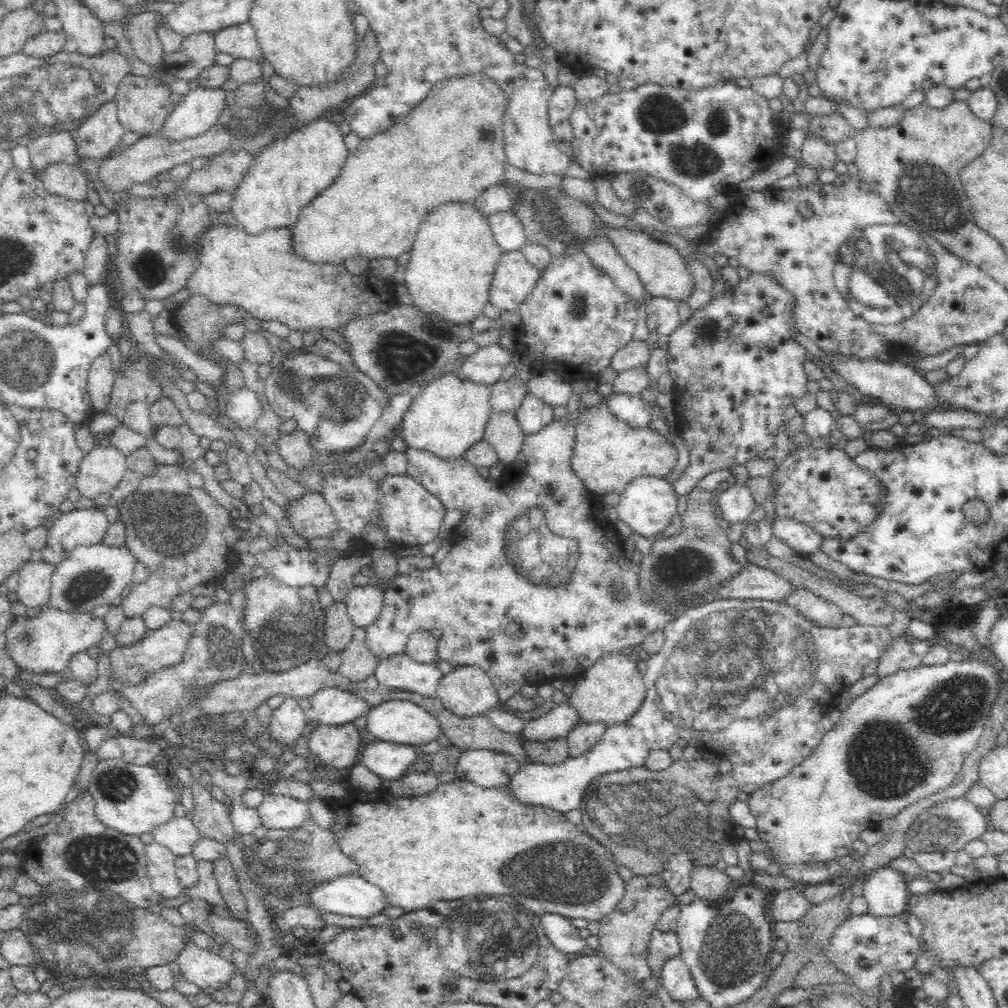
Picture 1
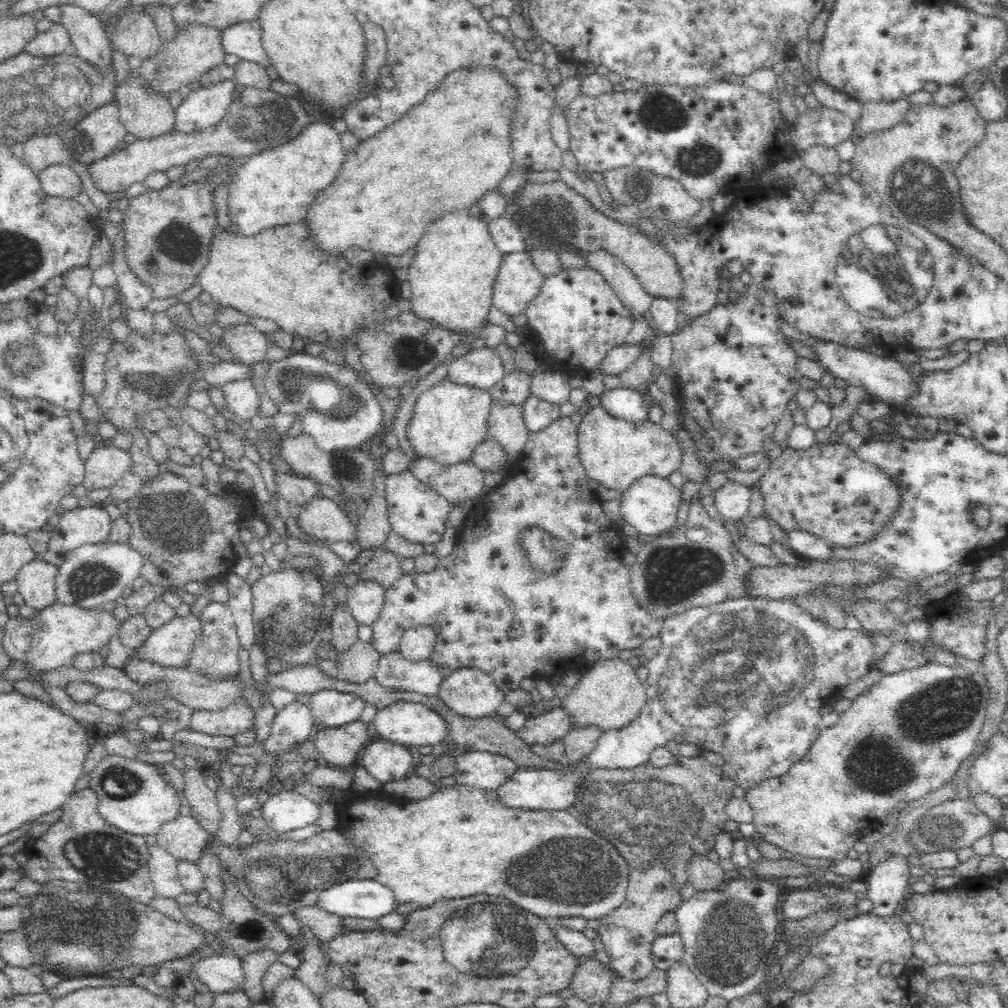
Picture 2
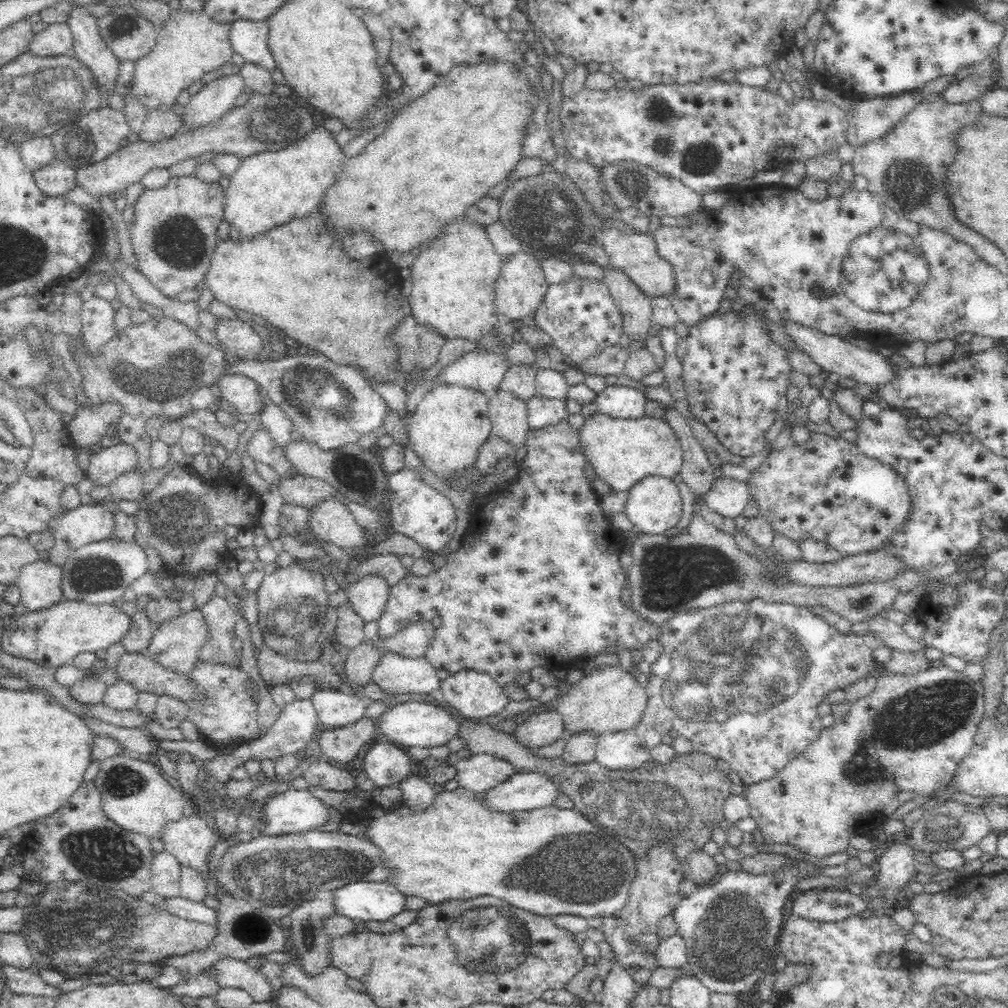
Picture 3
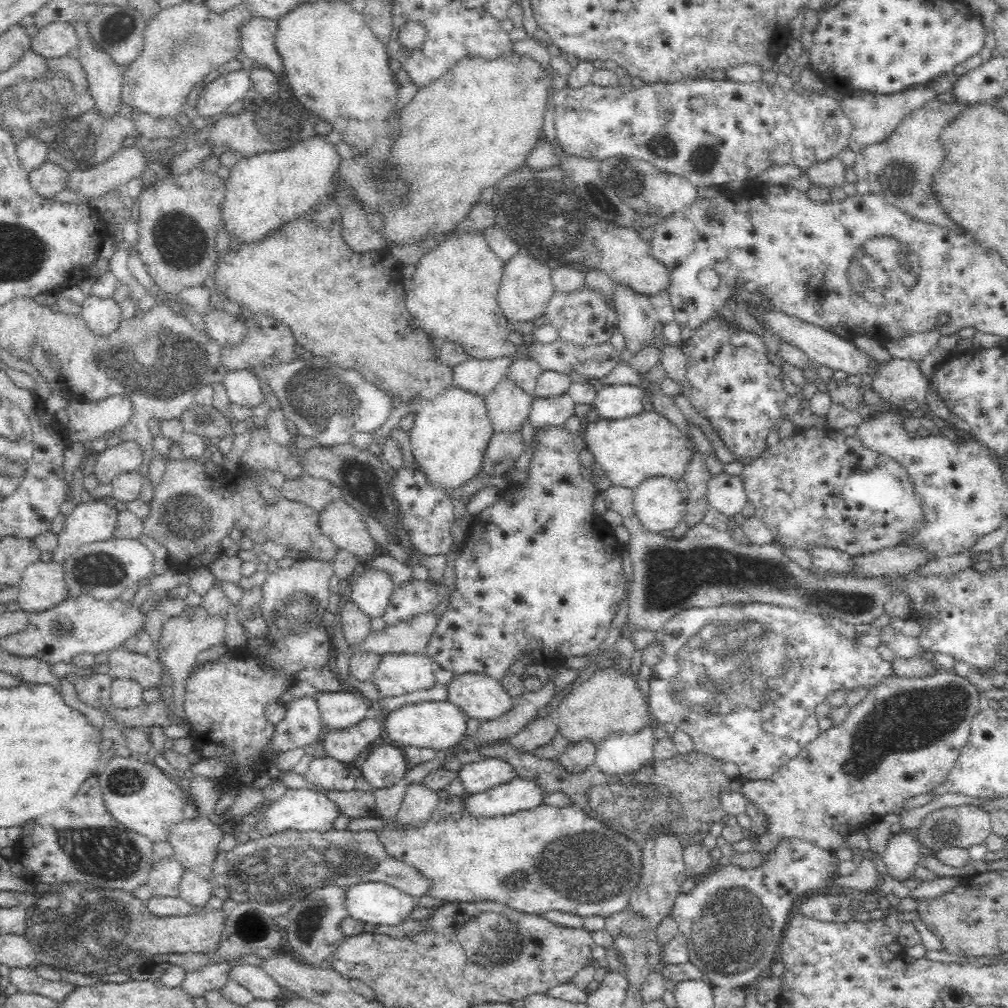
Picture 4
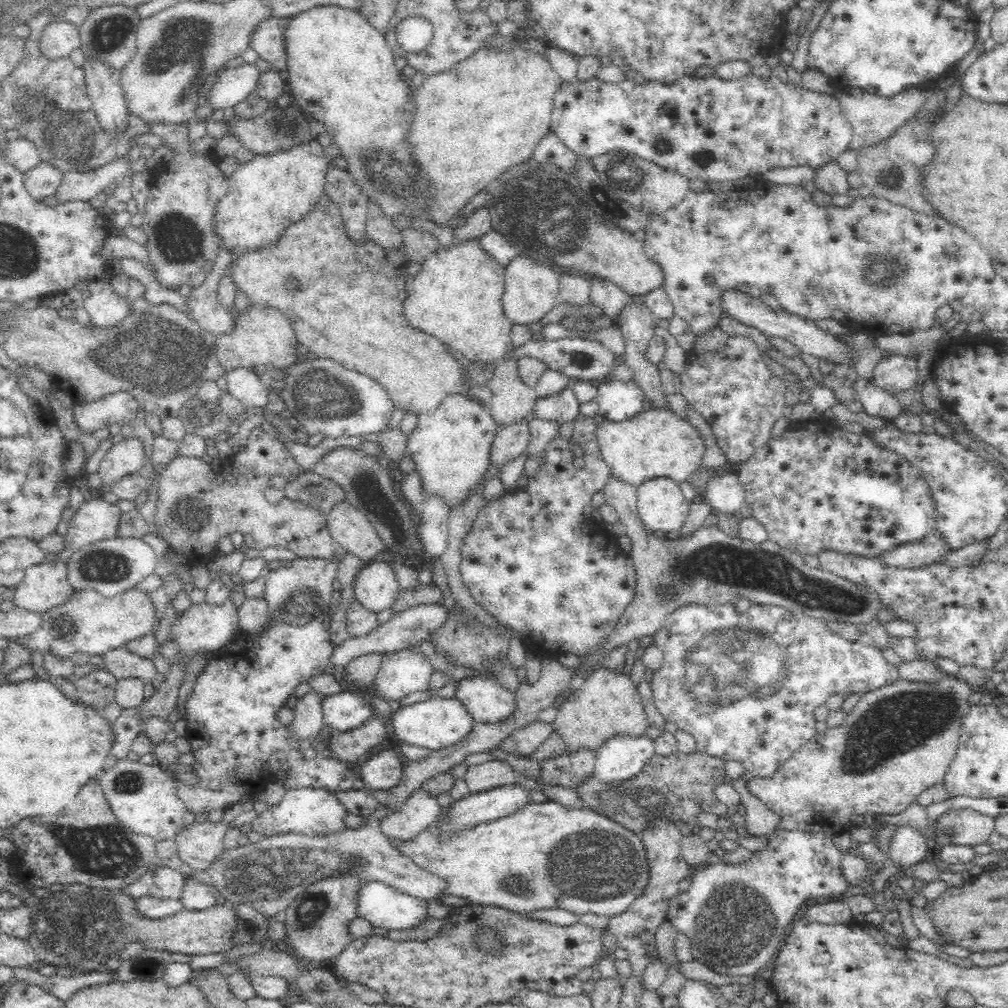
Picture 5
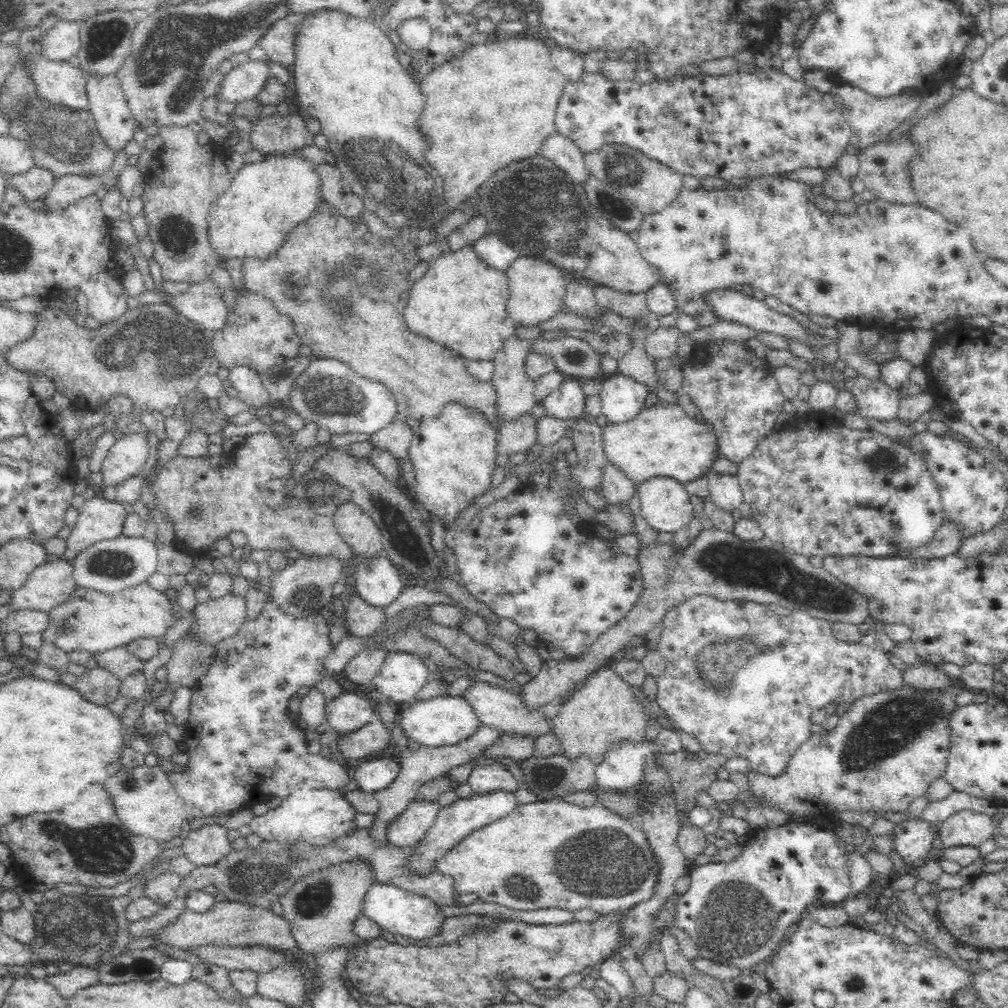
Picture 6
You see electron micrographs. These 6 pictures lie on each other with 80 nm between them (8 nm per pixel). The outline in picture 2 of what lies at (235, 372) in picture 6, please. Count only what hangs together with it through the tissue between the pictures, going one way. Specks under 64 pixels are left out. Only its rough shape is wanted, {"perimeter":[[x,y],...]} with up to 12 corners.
{"perimeter":[[250,378],[221,388],[226,413],[237,421],[261,417],[260,397]]}

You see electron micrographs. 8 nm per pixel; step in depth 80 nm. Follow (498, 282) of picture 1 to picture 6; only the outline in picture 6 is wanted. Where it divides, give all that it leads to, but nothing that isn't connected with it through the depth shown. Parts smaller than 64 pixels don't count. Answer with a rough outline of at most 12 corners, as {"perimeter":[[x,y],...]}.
{"perimeter":[[518,256],[505,309],[520,326],[555,316],[569,275]]}

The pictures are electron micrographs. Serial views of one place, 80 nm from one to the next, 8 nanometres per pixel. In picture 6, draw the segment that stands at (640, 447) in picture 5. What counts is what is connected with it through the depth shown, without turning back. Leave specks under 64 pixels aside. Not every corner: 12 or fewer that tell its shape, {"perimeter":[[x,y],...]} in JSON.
{"perimeter":[[667,402],[601,431],[635,486],[685,485],[719,454],[712,425]]}

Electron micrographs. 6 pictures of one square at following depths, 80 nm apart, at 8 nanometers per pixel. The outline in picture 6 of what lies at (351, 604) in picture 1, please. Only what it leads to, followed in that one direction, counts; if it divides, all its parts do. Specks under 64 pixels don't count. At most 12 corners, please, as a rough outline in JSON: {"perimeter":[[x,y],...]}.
{"perimeter":[[383,553],[360,561],[358,597],[382,608],[404,588],[401,569]]}

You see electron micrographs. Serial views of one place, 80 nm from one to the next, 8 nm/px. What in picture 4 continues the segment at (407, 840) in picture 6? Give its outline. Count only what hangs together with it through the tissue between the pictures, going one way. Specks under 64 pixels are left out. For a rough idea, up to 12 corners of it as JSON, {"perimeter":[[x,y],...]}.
{"perimeter":[[423,782],[410,783],[397,814],[412,826],[430,818],[439,797]]}

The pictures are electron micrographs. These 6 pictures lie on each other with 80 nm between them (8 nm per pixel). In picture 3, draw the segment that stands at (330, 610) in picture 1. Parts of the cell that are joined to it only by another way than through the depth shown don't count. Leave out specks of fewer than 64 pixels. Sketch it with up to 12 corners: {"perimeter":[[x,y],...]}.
{"perimeter":[[350,601],[337,606],[334,640],[349,650],[364,640],[364,622]]}

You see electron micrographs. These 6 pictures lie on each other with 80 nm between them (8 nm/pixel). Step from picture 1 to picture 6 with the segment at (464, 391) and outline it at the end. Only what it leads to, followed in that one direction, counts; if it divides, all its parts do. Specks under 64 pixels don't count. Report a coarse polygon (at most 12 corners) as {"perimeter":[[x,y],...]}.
{"perimeter":[[446,402],[408,448],[412,496],[454,523],[491,489],[498,429]]}

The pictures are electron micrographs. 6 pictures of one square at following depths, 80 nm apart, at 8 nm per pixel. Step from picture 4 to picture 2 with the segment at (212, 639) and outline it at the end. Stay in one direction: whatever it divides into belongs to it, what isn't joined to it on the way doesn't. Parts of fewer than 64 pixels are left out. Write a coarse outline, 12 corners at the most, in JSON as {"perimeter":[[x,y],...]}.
{"perimeter":[[193,613],[153,630],[136,657],[163,667],[188,662],[200,620]]}

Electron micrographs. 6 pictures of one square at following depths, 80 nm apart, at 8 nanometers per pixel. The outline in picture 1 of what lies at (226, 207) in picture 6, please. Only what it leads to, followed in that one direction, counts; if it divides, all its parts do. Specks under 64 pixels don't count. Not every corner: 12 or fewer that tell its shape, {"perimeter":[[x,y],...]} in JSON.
{"perimeter":[[325,116],[268,145],[232,192],[252,235],[291,227],[349,154]]}

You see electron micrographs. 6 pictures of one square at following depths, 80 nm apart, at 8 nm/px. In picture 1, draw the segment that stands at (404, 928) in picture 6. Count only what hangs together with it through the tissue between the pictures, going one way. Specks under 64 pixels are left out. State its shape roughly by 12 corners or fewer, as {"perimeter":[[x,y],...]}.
{"perimeter":[[358,874],[310,890],[326,912],[368,918],[386,895]]}

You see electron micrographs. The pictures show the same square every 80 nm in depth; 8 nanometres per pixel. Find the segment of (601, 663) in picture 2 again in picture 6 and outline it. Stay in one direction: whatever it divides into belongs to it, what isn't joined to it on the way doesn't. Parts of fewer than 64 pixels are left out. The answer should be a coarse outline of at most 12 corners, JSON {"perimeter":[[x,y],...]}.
{"perimeter":[[607,664],[552,720],[568,759],[645,740],[634,688]]}

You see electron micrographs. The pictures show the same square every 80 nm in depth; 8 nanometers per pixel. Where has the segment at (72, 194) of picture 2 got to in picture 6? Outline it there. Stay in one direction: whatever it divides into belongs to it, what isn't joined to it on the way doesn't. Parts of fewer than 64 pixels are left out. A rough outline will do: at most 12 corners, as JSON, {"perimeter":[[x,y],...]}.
{"perimeter":[[34,165],[11,176],[15,189],[28,201],[45,198],[57,179]]}

